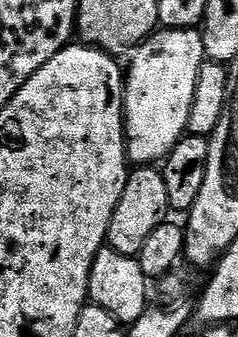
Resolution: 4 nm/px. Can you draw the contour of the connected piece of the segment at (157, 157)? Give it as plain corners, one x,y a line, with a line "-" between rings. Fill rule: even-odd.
160,29
135,48
131,59
132,64
126,67
124,80
124,138
128,140
128,157
136,165
156,165
167,159
176,142
187,132
190,105
194,105
194,89
198,85
198,69
202,69
206,61
204,37
196,29

